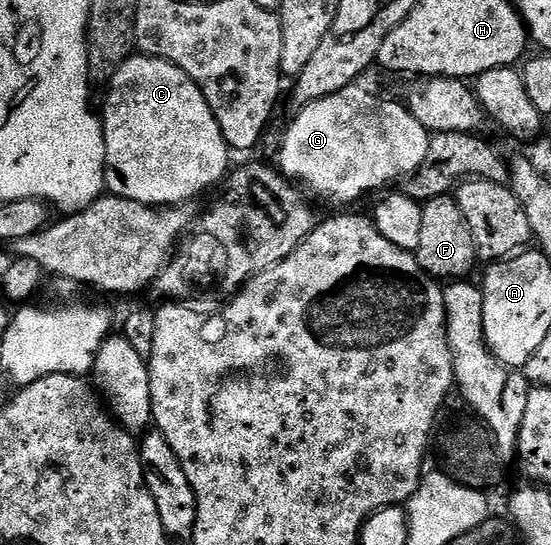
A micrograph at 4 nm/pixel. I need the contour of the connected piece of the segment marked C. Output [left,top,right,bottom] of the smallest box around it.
[101,53,232,206]

